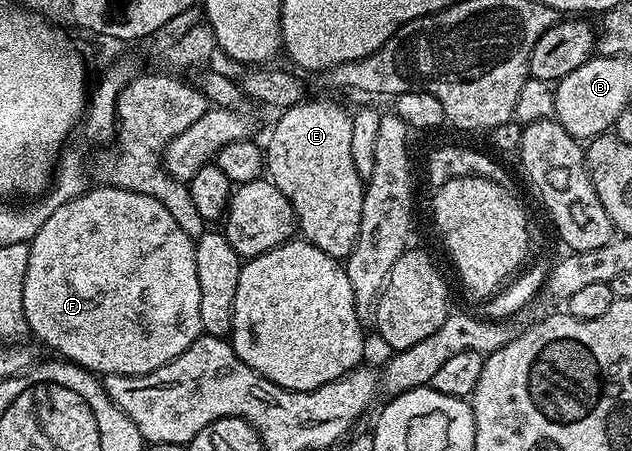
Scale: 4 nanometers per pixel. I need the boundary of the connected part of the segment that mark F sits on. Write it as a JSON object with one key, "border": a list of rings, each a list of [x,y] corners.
{"border":[[[109,185],[91,186],[80,197],[60,205],[44,225],[40,225],[40,233],[30,240],[28,253],[28,271],[24,273],[24,317],[30,326],[30,335],[38,338],[46,347],[55,351],[55,356],[83,367],[85,371],[97,373],[99,376],[108,375],[143,375],[152,373],[168,361],[180,357],[192,341],[203,334],[200,321],[200,277],[196,277],[196,253],[194,252],[195,240],[180,225],[176,225],[172,213],[160,205],[150,195],[136,193],[129,187],[112,187]]]}

